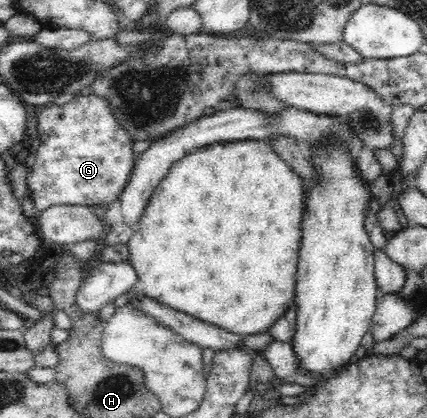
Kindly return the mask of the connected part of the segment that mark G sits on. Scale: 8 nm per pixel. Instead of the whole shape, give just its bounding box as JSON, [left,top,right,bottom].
[26,94,135,213]

